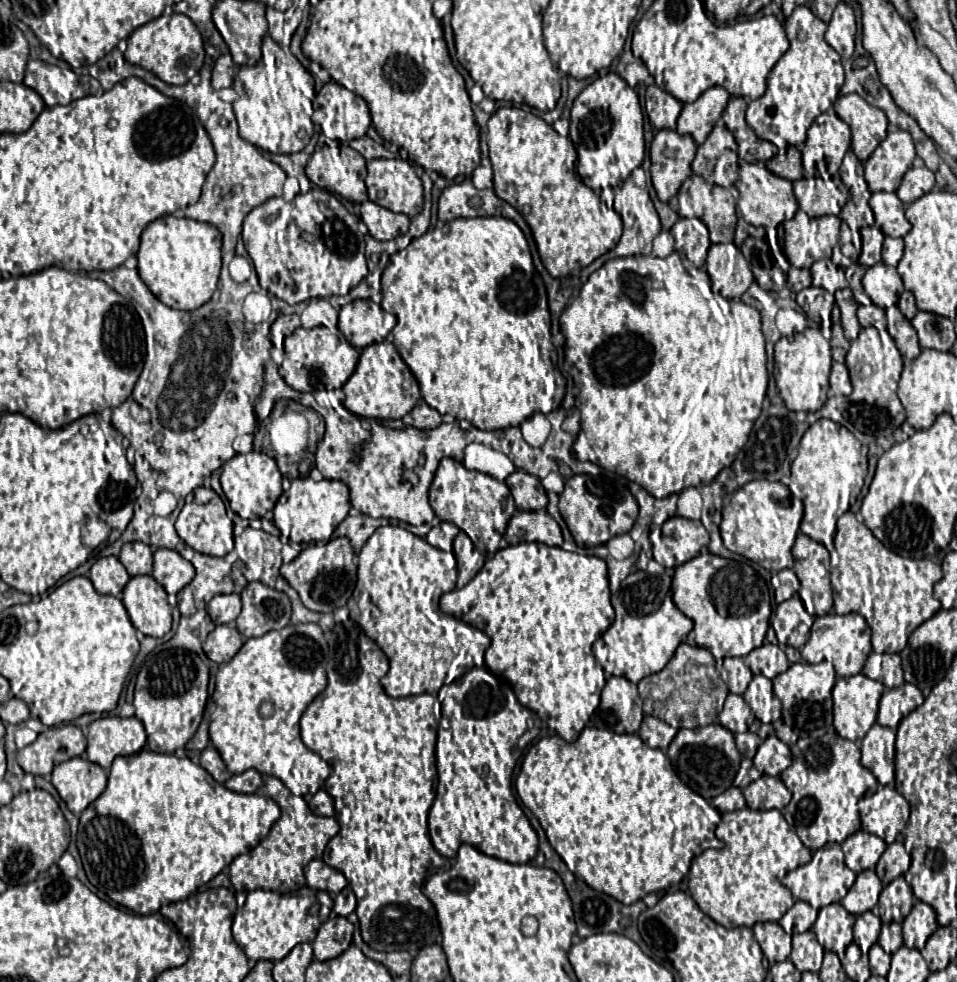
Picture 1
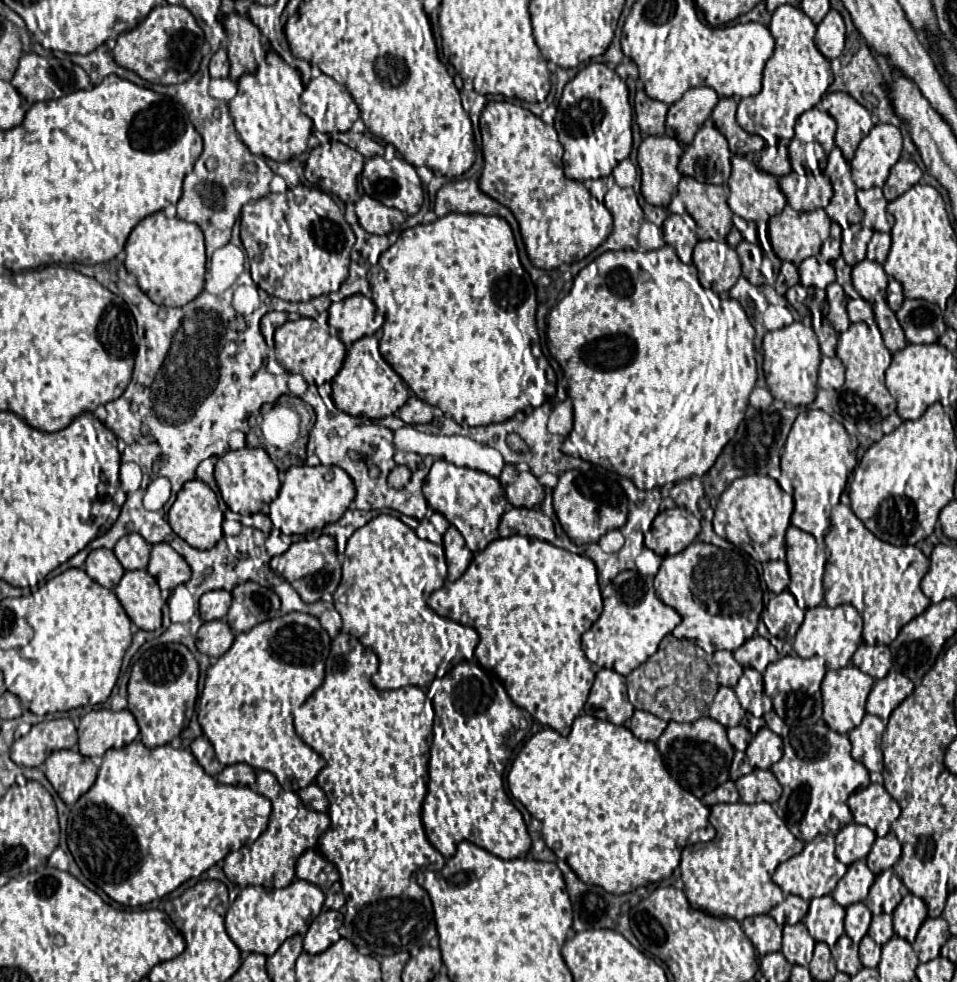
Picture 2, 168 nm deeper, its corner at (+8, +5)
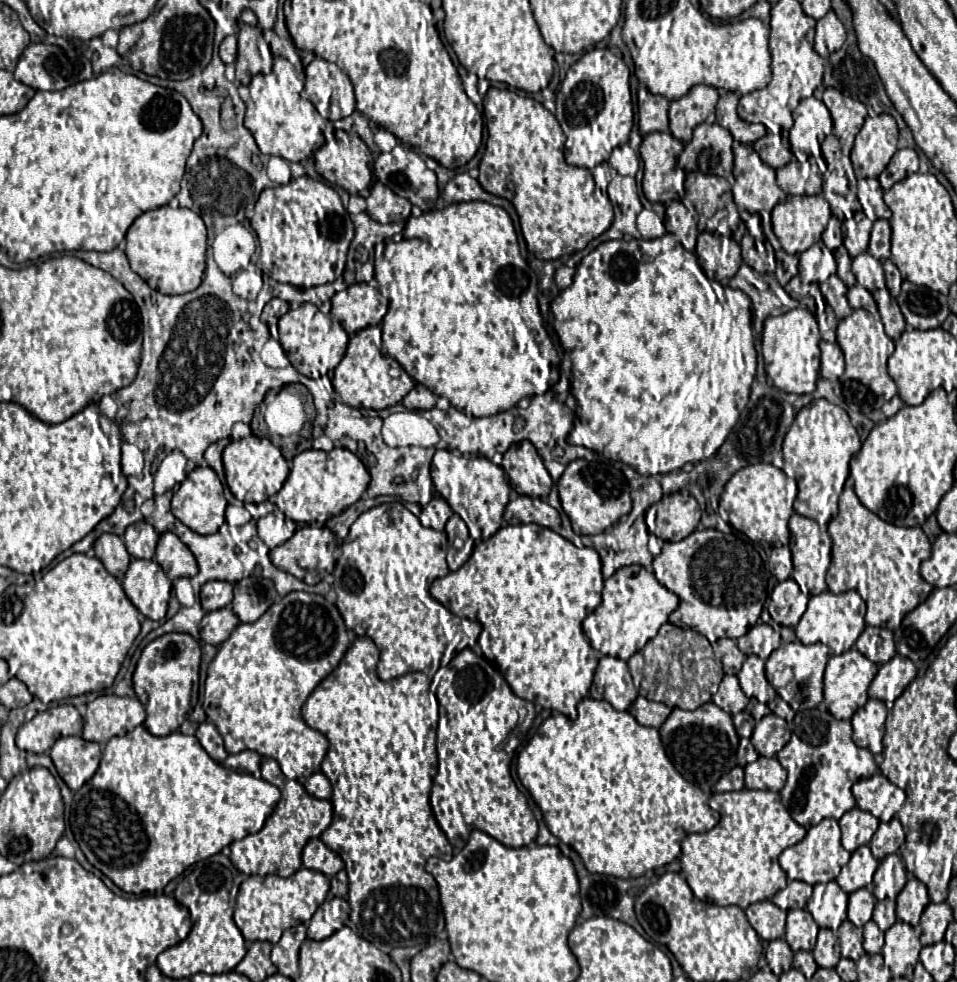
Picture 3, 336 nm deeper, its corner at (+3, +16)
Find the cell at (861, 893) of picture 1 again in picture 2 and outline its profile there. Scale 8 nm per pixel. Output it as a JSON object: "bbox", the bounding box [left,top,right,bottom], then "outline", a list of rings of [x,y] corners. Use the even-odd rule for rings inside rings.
{"bbox":[831,859,875,907],"outline":[[[859,859],[859,861],[849,865],[845,877],[841,879],[841,883],[837,883],[831,897],[841,907],[849,907],[849,905],[859,903],[867,897],[869,887],[873,885],[873,881],[875,881],[875,875],[869,871],[865,859]]]}

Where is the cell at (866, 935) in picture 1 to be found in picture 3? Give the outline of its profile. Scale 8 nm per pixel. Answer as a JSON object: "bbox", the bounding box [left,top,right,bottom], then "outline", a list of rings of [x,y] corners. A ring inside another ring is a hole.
{"bbox":[848,888,876,928],"outline":[[[862,888],[858,892],[852,892],[850,894],[850,904],[848,904],[848,920],[854,926],[862,928],[872,918],[874,904],[876,904],[876,898],[870,890]]]}

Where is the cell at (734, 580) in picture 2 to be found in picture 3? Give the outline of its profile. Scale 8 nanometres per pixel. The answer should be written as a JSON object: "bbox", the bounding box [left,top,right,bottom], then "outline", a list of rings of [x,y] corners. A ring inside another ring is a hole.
{"bbox":[654,530,768,642],"outline":[[[696,530],[680,542],[666,542],[660,556],[654,558],[654,574],[662,586],[678,594],[680,606],[672,612],[670,622],[678,628],[690,628],[704,634],[710,642],[720,638],[740,638],[748,632],[748,624],[760,618],[760,610],[766,600],[768,574],[762,566],[760,554],[752,548],[748,540],[734,534],[722,534],[718,530]]]}

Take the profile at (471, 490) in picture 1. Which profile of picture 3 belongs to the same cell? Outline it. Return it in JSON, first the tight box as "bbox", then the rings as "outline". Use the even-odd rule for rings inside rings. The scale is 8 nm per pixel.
{"bbox":[430,450,510,540],"outline":[[[436,450],[430,474],[440,496],[466,522],[474,540],[486,540],[502,526],[502,514],[510,498],[510,484],[500,466],[492,464],[488,458]]]}

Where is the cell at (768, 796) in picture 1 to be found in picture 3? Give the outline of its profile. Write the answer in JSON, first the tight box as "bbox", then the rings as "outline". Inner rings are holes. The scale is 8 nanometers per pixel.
{"bbox":[744,756,786,792],"outline":[[[760,756],[756,762],[744,766],[746,788],[750,790],[772,790],[778,792],[786,782],[786,770],[776,758]]]}

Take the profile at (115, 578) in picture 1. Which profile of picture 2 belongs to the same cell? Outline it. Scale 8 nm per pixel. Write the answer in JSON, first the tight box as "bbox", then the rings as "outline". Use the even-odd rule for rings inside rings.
{"bbox":[85,549,125,589],"outline":[[[109,549],[91,551],[85,561],[85,571],[93,581],[97,581],[99,585],[103,585],[107,589],[115,589],[125,573],[119,559]]]}

